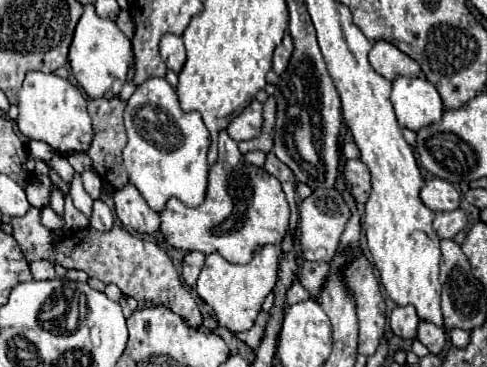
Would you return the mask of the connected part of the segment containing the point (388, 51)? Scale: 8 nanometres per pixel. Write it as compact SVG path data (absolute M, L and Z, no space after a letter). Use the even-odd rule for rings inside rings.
M376 41L368 59L374 71L386 77L388 81L394 81L400 75L406 75L406 77L422 75L420 65L388 41Z

